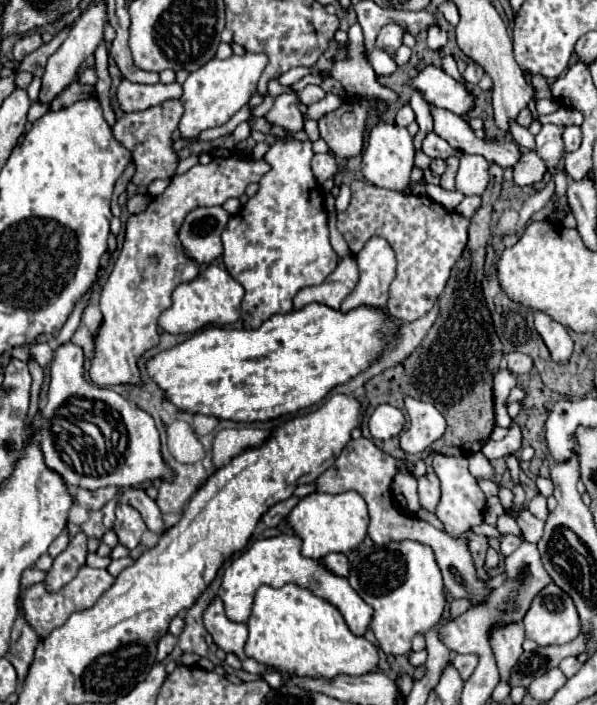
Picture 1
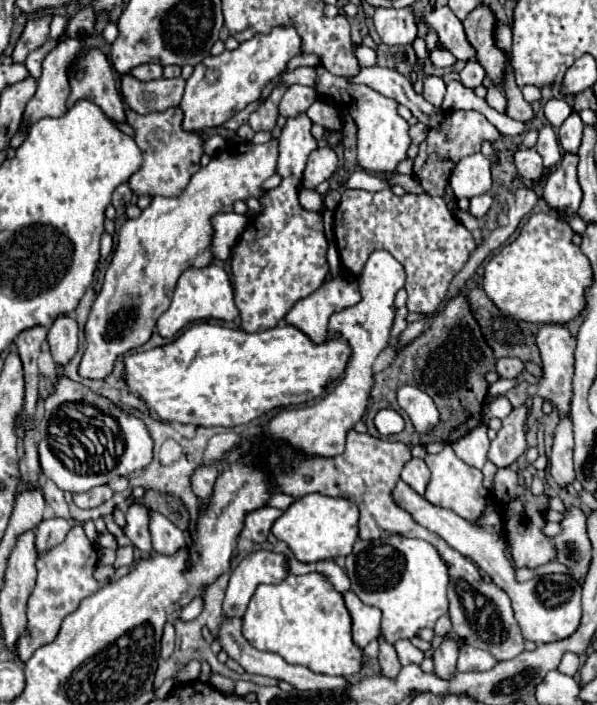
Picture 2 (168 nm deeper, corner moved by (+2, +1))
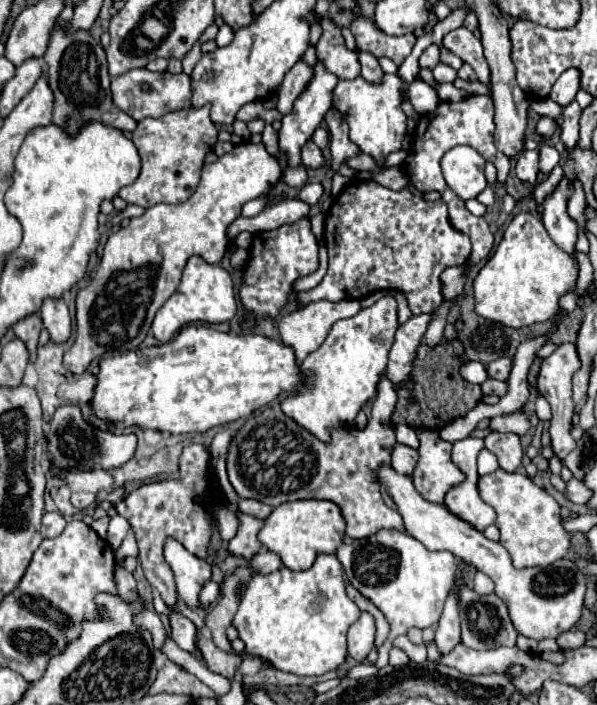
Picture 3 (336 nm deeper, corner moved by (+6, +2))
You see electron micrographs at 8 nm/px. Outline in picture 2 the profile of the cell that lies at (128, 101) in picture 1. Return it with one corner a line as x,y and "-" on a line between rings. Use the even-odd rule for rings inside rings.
124,75
120,83
120,93
126,105
136,113
164,111
168,107
178,107
184,93
184,79
156,79
138,81
132,75

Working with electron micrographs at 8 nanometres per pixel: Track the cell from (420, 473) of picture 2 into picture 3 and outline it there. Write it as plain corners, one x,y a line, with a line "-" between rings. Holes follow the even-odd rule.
394,444
394,450
392,450
392,468
398,472
398,474
412,474
414,466
418,462
418,452
410,446
404,446
404,444

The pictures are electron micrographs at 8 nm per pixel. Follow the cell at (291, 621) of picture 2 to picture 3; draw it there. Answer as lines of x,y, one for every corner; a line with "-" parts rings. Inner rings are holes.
320,554
312,568
302,572
280,568
270,574
254,574
234,616
234,626
246,644
246,654
266,658
282,672
322,676
346,660
346,632
360,614
346,594
340,560
334,554

